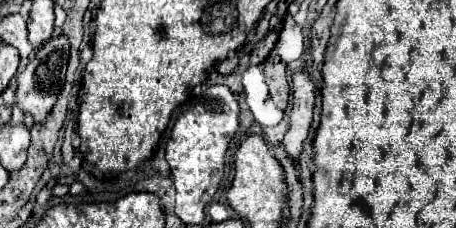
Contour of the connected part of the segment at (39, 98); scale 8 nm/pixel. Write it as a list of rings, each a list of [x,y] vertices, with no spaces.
[[[64,34],[54,36],[42,48],[38,48],[36,56],[30,60],[30,64],[26,66],[26,70],[18,74],[18,78],[16,78],[18,80],[16,102],[24,110],[26,120],[30,120],[30,122],[42,122],[50,114],[50,110],[52,110],[52,106],[54,106],[60,90],[62,90],[62,84],[64,84],[68,56],[70,56],[68,36],[64,36]]]

